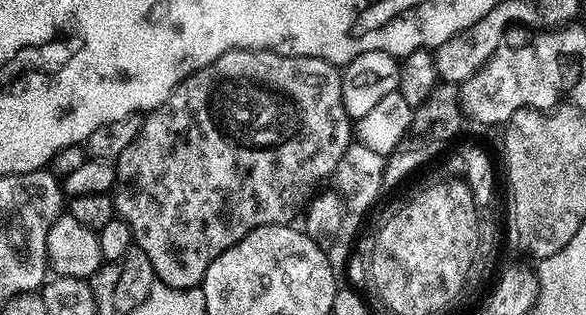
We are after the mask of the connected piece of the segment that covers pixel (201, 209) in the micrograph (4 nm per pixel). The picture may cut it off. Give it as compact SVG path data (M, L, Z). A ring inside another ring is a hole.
M226 50L217 56L217 60L205 68L194 70L188 78L181 80L174 92L144 117L133 144L129 144L129 148L125 148L125 152L114 159L113 197L116 215L131 225L134 245L143 250L145 256L149 256L158 281L182 290L198 287L205 272L209 272L209 264L213 264L221 252L233 248L233 244L237 244L237 240L245 237L250 230L262 226L286 226L294 223L295 217L300 217L309 199L323 186L322 182L334 175L335 169L341 164L341 156L345 156L353 141L353 119L347 115L345 100L341 98L342 79L340 67L325 58L294 58L288 54L277 54L274 50Z

